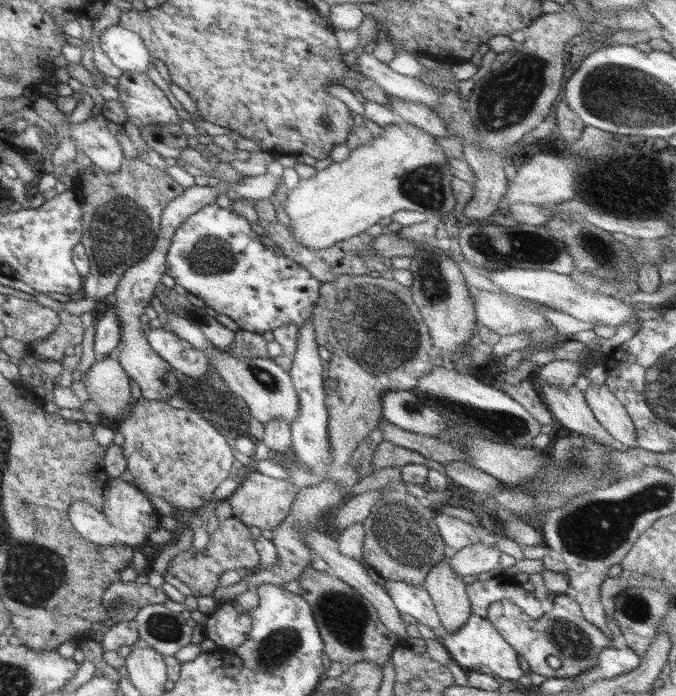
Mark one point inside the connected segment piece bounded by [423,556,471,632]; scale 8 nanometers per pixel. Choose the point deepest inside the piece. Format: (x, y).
(447, 591)

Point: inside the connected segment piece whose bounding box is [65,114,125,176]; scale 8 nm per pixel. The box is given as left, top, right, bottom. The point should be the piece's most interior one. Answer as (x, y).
(91, 138)

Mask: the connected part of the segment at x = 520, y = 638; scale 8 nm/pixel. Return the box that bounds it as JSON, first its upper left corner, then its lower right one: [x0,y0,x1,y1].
[487,594,611,680]

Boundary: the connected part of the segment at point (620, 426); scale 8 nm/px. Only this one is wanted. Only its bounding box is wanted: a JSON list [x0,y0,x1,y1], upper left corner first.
[583,384,635,450]

